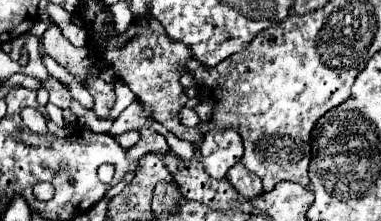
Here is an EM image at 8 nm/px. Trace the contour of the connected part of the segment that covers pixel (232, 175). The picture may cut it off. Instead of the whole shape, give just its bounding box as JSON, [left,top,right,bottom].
[226,162,262,198]

